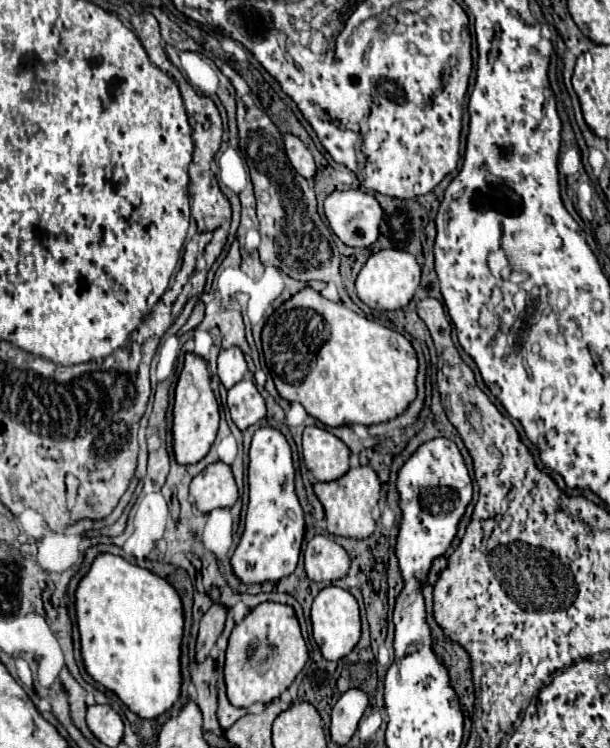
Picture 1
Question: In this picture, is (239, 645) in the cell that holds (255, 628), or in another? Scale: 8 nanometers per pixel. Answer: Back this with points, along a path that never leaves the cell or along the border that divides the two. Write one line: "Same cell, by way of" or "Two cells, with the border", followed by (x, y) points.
Same cell, by way of (247, 637)

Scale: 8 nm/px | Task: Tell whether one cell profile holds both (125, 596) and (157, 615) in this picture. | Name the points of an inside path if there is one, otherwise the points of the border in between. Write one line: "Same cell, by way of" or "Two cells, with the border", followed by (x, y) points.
Same cell, by way of (140, 612)

